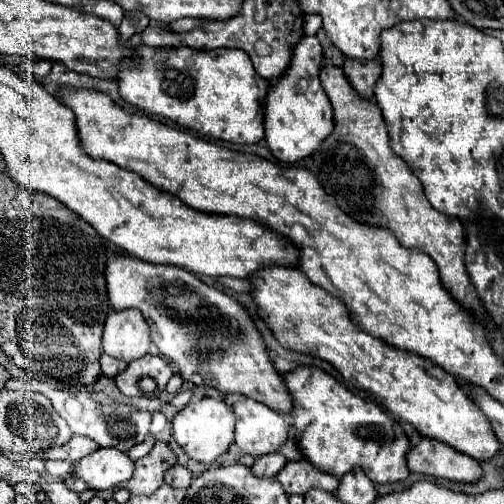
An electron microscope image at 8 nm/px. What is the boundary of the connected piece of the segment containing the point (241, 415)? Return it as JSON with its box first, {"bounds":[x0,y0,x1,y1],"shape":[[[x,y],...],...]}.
{"bounds":[233,399,289,457],"shape":[[[253,399],[233,405],[237,415],[235,443],[249,455],[259,457],[277,451],[289,435],[289,421]]]}

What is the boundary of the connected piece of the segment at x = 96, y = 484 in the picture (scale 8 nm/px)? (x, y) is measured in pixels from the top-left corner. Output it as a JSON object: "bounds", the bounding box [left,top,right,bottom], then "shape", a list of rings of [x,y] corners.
{"bounds":[73,449,135,489],"shape":[[[97,449],[89,457],[75,463],[73,475],[83,479],[93,489],[109,489],[131,479],[135,463],[119,449]]]}

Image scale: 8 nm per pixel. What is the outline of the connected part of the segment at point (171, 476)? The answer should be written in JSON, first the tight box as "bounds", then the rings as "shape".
{"bounds":[165,465,191,493],"shape":[[[175,465],[173,469],[169,469],[165,473],[165,483],[171,485],[175,491],[185,493],[189,489],[189,485],[191,485],[191,473],[183,465]]]}

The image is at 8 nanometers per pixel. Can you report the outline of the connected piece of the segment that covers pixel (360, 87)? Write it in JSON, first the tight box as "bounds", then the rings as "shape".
{"bounds":[343,59,381,99],"shape":[[[345,59],[343,63],[343,71],[349,79],[349,83],[357,89],[357,93],[361,97],[373,99],[375,93],[375,67],[377,67],[377,79],[381,77],[381,61],[359,61],[359,59]]]}

